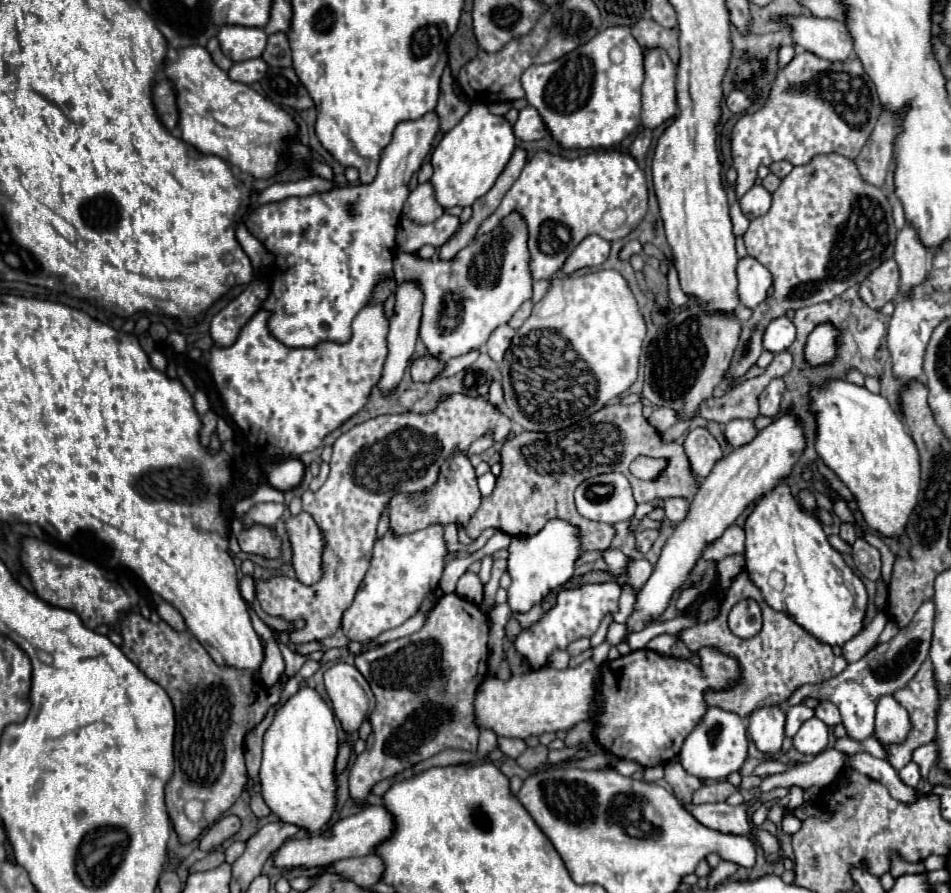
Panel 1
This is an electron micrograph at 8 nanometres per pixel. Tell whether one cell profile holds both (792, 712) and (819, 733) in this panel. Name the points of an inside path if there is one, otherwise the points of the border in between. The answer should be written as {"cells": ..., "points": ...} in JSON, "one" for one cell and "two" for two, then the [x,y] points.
{"cells":"two","points":[[792,738],[795,737],[797,731],[799,731],[801,725],[803,725],[805,721],[809,721],[809,719],[812,719],[816,716]]}

